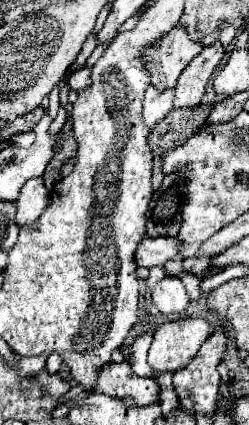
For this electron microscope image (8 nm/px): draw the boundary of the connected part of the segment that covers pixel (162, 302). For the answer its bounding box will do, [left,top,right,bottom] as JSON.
[152,276,188,314]

